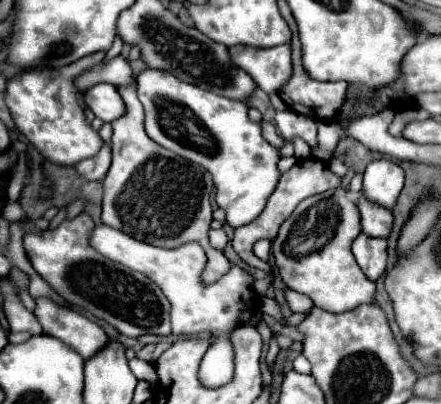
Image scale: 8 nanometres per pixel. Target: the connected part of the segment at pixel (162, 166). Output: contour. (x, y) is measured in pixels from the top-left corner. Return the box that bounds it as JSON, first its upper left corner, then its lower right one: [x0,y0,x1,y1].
[102,87,230,285]

